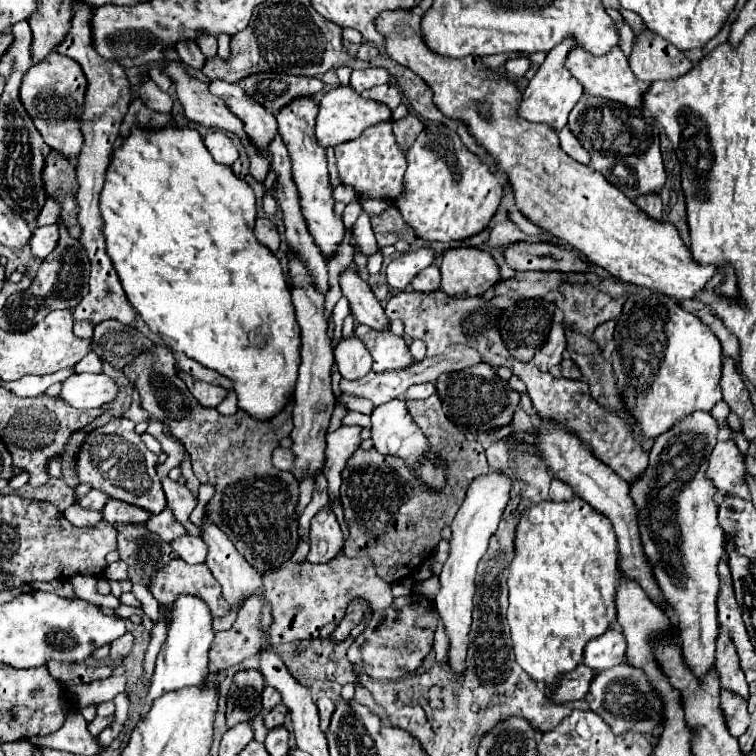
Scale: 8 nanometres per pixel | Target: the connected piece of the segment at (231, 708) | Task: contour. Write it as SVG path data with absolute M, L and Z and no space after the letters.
M244 669L234 675L226 709L228 727L234 727L242 721L252 723L252 719L262 711L260 703L262 689L264 689L264 679L258 669Z

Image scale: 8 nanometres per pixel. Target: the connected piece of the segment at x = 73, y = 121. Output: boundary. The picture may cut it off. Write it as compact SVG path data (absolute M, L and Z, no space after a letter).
M52 51L44 61L32 65L20 85L20 99L28 115L34 119L36 129L42 133L46 145L60 151L68 159L76 157L82 147L78 117L82 113L84 91L86 91L86 77L80 65L74 59L60 55L58 51Z

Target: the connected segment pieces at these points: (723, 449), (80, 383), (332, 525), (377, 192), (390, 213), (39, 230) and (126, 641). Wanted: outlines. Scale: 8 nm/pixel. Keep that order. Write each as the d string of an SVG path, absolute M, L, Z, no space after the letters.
M734 441L716 443L710 459L706 477L718 489L718 495L736 495L750 499L750 489L744 481L744 457Z
M72 373L68 379L62 381L60 399L70 403L76 409L92 409L112 401L116 395L114 381L100 373Z
M326 505L310 521L310 563L326 563L334 559L344 544L343 532L334 511Z
M392 119L386 123L376 123L374 127L368 127L358 139L334 147L336 169L342 185L352 187L360 199L398 199L398 195L404 191L402 175L406 171L406 157L402 151L398 151L392 125Z
M388 207L380 217L372 217L372 231L380 249L386 245L394 245L400 239L404 239L410 245L416 241L412 227L404 223L400 211L394 207Z
M46 225L46 227L36 227L30 239L32 255L38 259L44 259L46 255L52 253L52 249L58 243L58 225Z
M124 633L120 639L116 639L110 645L110 657L112 659L126 659L126 655L132 651L132 645L134 645L134 635Z

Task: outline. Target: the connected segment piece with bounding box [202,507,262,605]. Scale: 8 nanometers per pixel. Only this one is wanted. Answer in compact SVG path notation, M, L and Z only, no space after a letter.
M204 507L204 517L202 517L202 539L208 545L206 565L212 571L214 579L222 585L222 595L230 605L236 605L242 599L248 599L250 595L262 591L262 581L260 581L262 575L258 575L258 571L254 571L254 567L250 567L250 563L246 563L244 555L240 555L238 549L234 547L234 543L230 543L228 535L224 535L224 531L216 523L210 523L206 507Z

